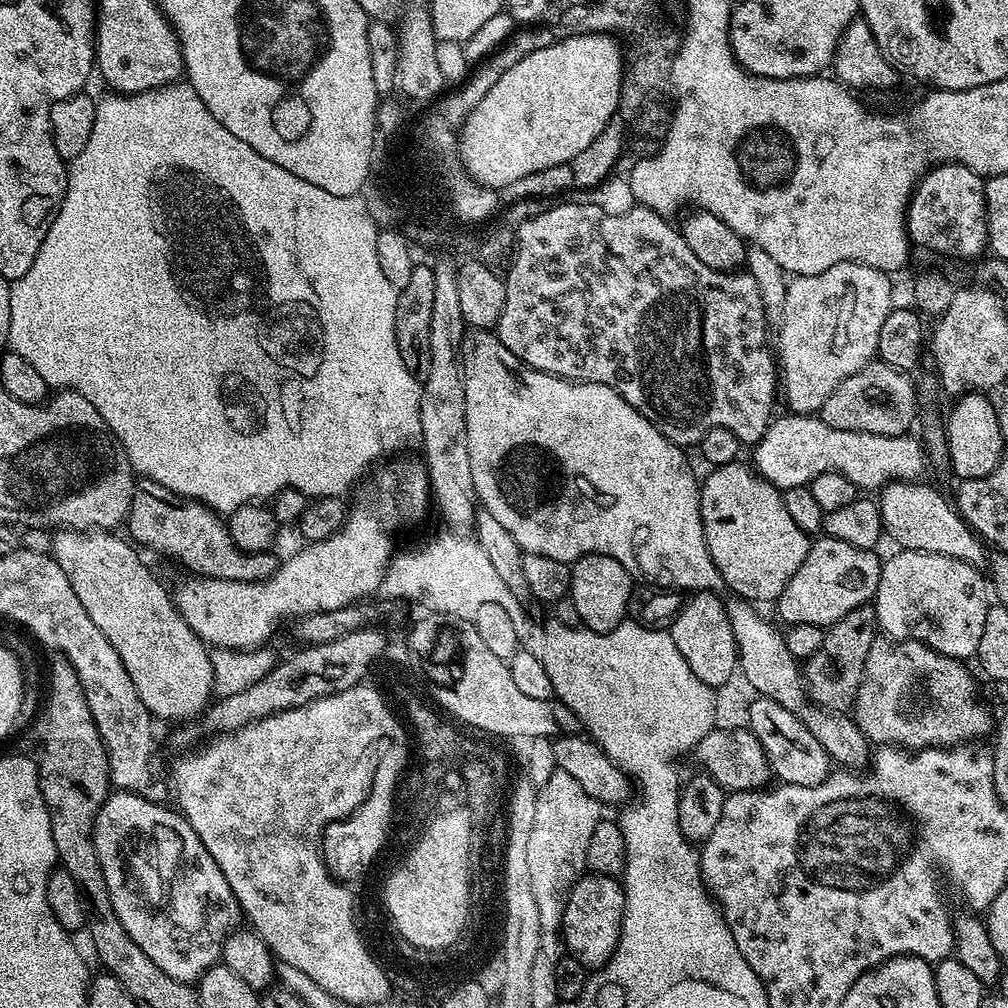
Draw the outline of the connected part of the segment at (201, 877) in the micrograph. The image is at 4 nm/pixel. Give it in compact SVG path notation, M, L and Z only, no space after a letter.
M116 790L109 795L108 801L101 806L100 813L96 815L92 841L98 850L98 862L102 866L102 874L106 878L106 886L110 890L110 902L114 906L114 914L118 914L118 922L122 922L122 926L126 926L126 934L130 934L130 938L134 938L134 942L138 942L138 946L142 946L142 954L146 954L146 958L150 958L150 962L154 962L154 966L158 966L158 970L162 970L170 978L181 980L184 984L199 981L206 969L213 968L220 960L222 946L230 933L235 932L241 923L242 913L238 898L234 898L234 890L230 890L230 882L226 882L226 874L222 874L218 862L214 862L214 858L210 858L210 850L206 850L206 846L202 846L202 838L198 838L198 834L194 834L188 819L179 811L171 812L164 804L155 804L146 798L135 796L133 792Z

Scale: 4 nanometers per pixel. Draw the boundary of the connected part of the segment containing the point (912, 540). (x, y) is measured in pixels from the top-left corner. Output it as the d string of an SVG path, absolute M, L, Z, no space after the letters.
M897 480L884 485L878 496L878 503L885 533L889 537L893 536L900 543L897 545L901 549L946 554L950 558L973 564L975 568L987 569L990 552L985 543L973 532L955 507L949 501L948 504L944 501L944 496L938 489L924 483Z

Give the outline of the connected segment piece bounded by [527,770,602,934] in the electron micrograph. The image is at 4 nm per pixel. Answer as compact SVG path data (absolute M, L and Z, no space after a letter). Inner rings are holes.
M559 770L538 794L534 828L527 843L527 865L530 866L530 885L539 921L545 933L555 933L559 929L570 890L585 875L586 845L590 843L590 834L594 834L594 826L598 826L602 818L600 811L600 801L590 798L570 774Z

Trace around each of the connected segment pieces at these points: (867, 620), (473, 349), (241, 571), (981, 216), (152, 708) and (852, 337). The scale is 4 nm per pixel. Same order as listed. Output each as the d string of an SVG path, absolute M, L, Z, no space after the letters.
M871 603L850 610L850 614L831 624L825 631L822 646L802 668L811 703L830 712L848 712L855 705L864 677L866 654L870 654L870 646L877 639L876 609Z
M492 330L465 331L460 347L460 369L464 375L466 390L466 442L470 450L470 474L474 474L476 499L482 508L497 518L499 525L514 538L523 553L542 554L546 558L558 558L558 562L571 565L583 556L602 554L614 558L631 574L633 581L644 586L655 586L661 590L683 590L688 594L710 592L721 587L718 566L710 558L706 546L702 514L700 513L700 485L692 473L692 464L687 460L685 449L671 444L626 398L605 384L595 384L589 380L577 382L551 376L549 372L539 372L523 364L501 342Z
M137 479L128 511L127 528L127 535L141 549L153 548L164 556L173 556L197 577L254 582L273 576L278 567L278 560L272 554L247 555L236 548L221 513L215 512L201 500L189 500L186 496L166 490L166 486L153 480Z
M941 162L928 169L920 182L916 186L915 192L912 193L912 200L908 203L908 237L913 245L921 244L924 248L929 248L932 252L941 252L944 256L954 256L958 260L976 260L988 248L988 211L986 210L986 194L984 193L985 177L977 174L974 170L970 170L964 164L953 164L951 162Z
M60 530L53 535L56 537L52 540L50 555L58 562L58 566L62 566L62 574L66 574L66 578L70 578L70 586L74 586L74 594L78 594L78 602L82 602L82 610L86 610L86 614L90 614L90 619L94 621L94 626L98 626L98 630L102 630L102 634L106 634L106 642L110 642L110 646L114 646L114 650L118 650L118 658L122 658L122 666L126 666L126 674L130 674L130 682L134 682L134 690L138 690L138 698L142 698L142 706L146 706L146 710L157 721L192 722L196 715L197 719L207 709L214 696L209 645L200 640L198 634L194 634L194 630L190 630L190 626L186 626L186 618L182 618L182 614L177 610L173 593L167 592L163 582L140 561L139 554L141 555L141 553L123 535L121 535L122 537L116 535L120 534L113 534L108 530L89 530L87 532Z
M843 260L822 274L810 274L789 279L786 290L786 310L782 314L782 330L778 337L778 370L782 375L782 396L788 399L793 413L816 414L838 390L838 386L850 374L858 374L862 366L872 363L876 356L878 334L882 334L882 322L892 313L892 284L889 273L880 272L854 260Z

